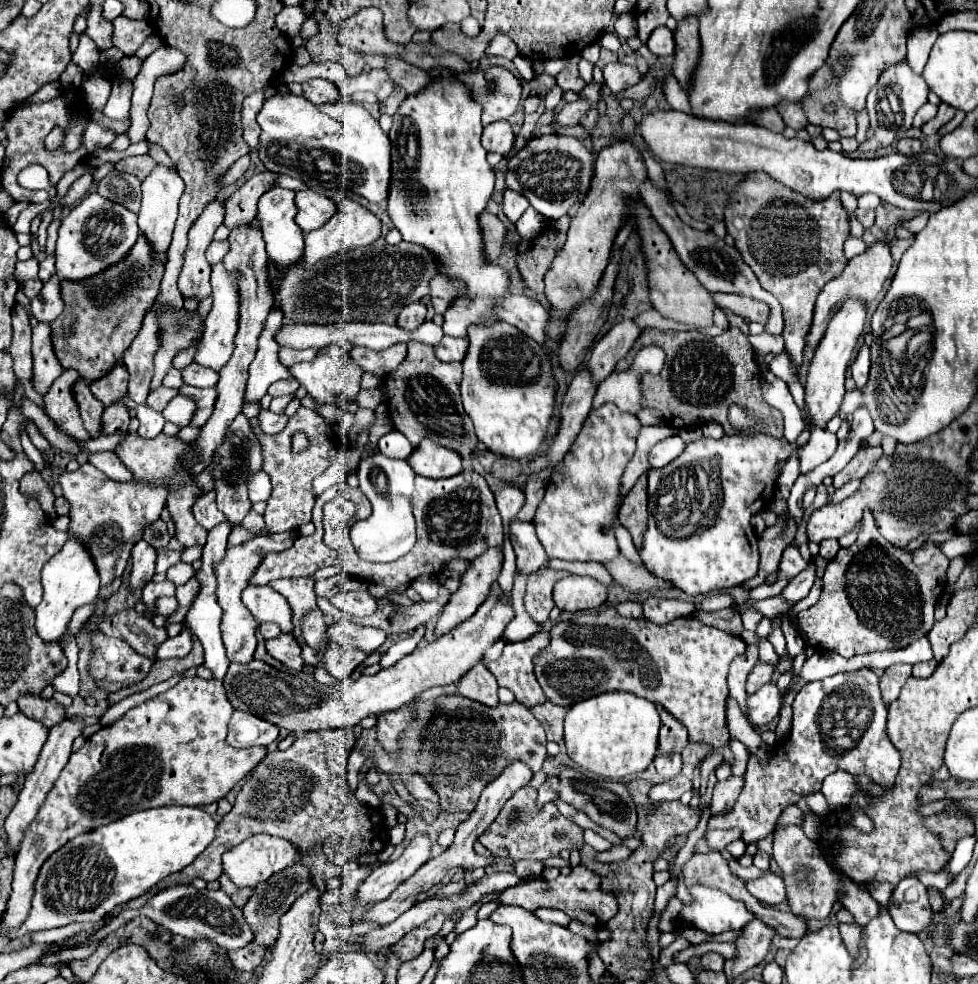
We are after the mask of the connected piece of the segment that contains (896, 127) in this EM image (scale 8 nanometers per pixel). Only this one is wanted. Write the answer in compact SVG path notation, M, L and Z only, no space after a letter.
M906 62L898 66L890 66L884 70L882 78L874 86L874 90L868 94L868 114L870 114L870 128L874 130L872 138L866 138L860 144L860 150L878 150L884 146L890 146L894 140L906 136L906 132L912 128L912 118L918 112L922 104L926 104L928 98L928 84L922 76L914 74Z

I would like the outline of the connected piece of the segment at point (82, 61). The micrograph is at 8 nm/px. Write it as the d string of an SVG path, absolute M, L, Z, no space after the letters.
M80 34L80 44L72 56L72 62L76 66L80 66L86 74L94 72L94 68L98 64L98 48L94 46L94 42L90 42L90 38L86 34Z

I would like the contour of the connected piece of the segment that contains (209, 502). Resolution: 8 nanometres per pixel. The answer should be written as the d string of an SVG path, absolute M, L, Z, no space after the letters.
M214 490L208 494L202 494L196 504L194 504L194 518L200 526L204 526L206 530L214 528L216 524L220 524L224 520L224 514L216 508L216 494Z

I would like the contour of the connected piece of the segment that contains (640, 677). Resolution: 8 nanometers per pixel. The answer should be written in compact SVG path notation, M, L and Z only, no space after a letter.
M608 608L600 614L582 614L568 622L558 622L550 630L550 644L534 656L534 676L544 690L546 698L560 706L574 706L580 700L598 696L602 692L624 690L642 696L654 704L660 704L668 714L682 722L688 730L690 742L704 742L714 748L728 744L726 728L726 698L728 698L728 666L734 656L746 650L746 644L738 636L730 636L718 628L706 626L694 618L678 618L670 624L652 624L646 618L622 618L616 608Z

